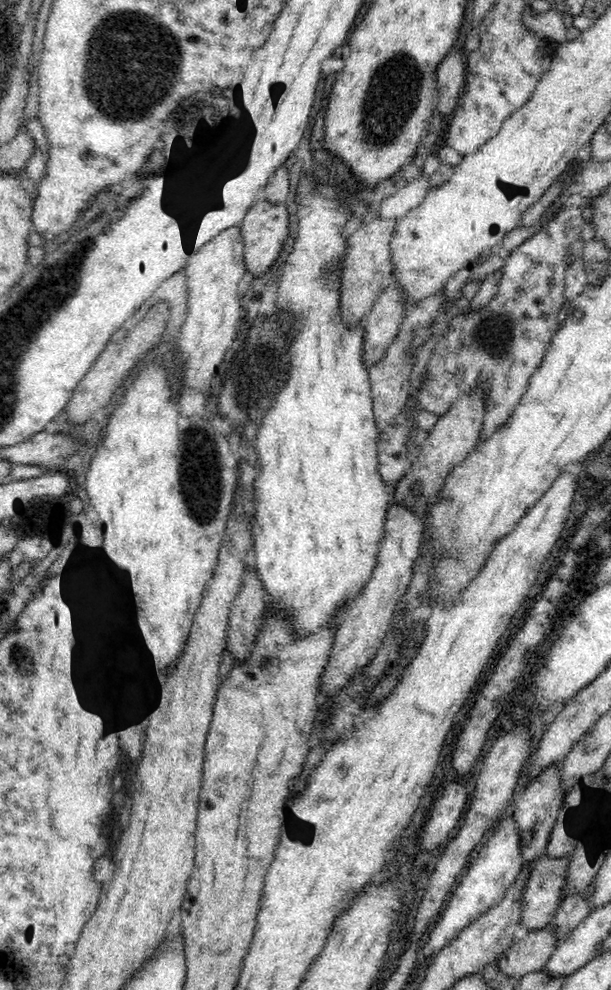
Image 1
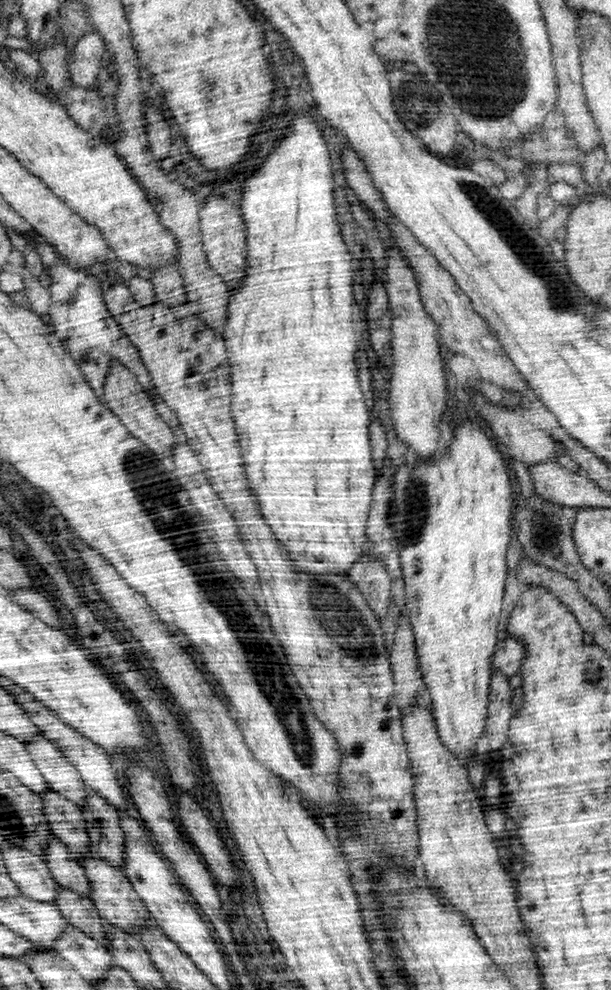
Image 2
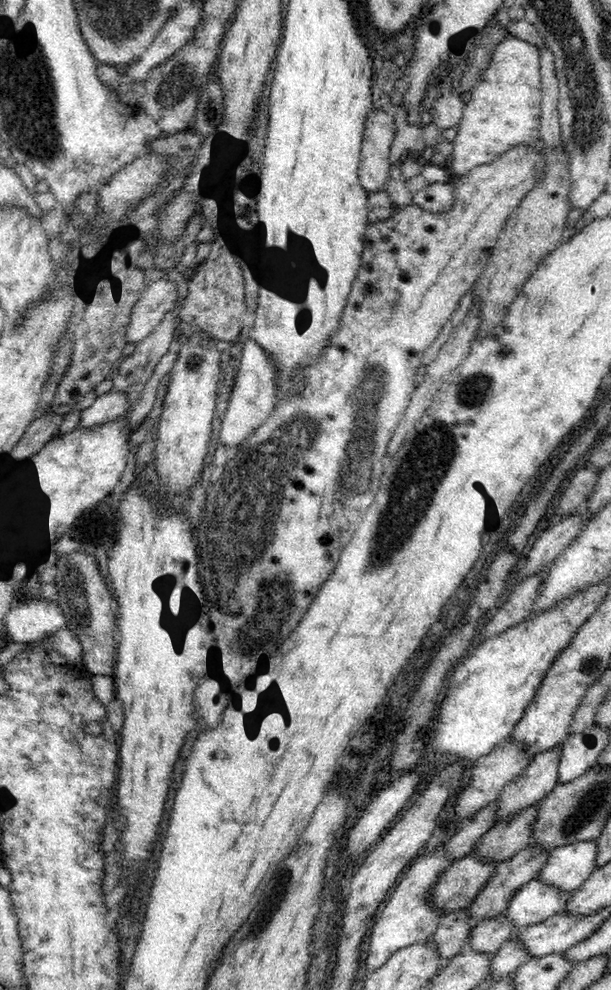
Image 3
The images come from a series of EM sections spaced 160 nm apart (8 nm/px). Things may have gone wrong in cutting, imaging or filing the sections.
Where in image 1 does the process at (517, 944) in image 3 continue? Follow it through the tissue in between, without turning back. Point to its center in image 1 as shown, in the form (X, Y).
(582, 945)

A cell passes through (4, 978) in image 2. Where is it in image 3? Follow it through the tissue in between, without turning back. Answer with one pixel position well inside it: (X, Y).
(583, 975)

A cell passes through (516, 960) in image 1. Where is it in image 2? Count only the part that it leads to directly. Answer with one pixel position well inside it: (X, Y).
(129, 953)

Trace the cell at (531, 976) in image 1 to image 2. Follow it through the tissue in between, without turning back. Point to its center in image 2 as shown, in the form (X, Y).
(122, 987)

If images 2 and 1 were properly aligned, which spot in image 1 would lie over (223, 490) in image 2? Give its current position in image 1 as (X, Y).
(387, 495)

